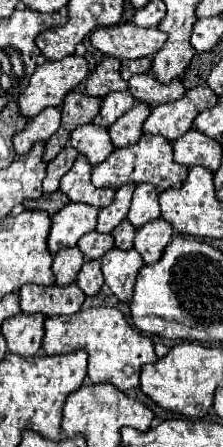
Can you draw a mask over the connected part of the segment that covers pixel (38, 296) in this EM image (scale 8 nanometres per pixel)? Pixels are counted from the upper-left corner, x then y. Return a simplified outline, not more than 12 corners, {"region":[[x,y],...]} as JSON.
{"region":[[27,284],[19,290],[21,312],[75,314],[85,300],[67,286]]}

